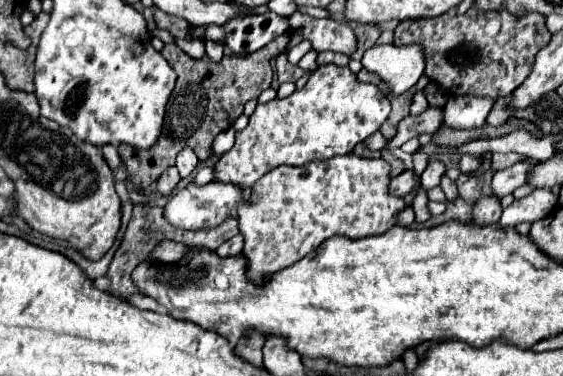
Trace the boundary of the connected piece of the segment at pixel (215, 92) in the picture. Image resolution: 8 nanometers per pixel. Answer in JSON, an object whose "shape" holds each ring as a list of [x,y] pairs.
{"shape":[[[285,33],[255,53],[223,57],[223,61],[219,63],[211,63],[209,57],[193,59],[185,51],[181,51],[175,43],[165,45],[161,55],[177,71],[179,75],[177,85],[167,107],[165,129],[161,133],[161,141],[149,151],[137,151],[127,143],[119,143],[119,155],[121,155],[123,165],[127,167],[129,181],[137,189],[149,187],[159,177],[159,173],[175,165],[177,153],[185,149],[187,145],[197,153],[201,161],[209,159],[211,157],[209,147],[215,135],[229,129],[235,123],[235,119],[243,115],[243,105],[249,99],[257,99],[271,85],[271,79],[273,79],[271,57],[283,53],[287,43],[289,43],[289,35]]]}

